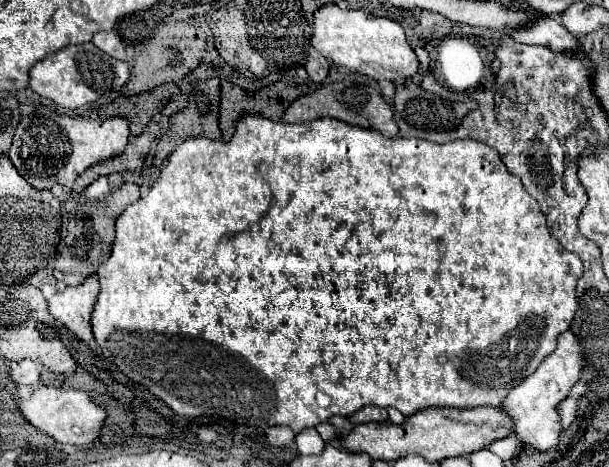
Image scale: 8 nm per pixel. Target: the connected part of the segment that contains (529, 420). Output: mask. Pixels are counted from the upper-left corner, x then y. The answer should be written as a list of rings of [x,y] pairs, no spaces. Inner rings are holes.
[[[564,331],[558,337],[558,347],[552,355],[548,355],[540,367],[526,377],[518,387],[514,387],[508,397],[502,401],[502,411],[512,417],[514,433],[522,443],[528,443],[536,447],[538,451],[546,451],[558,443],[558,435],[562,433],[560,419],[556,413],[556,405],[568,395],[572,385],[580,377],[580,369],[584,365],[582,349],[578,345],[578,339],[572,335],[572,331]]]

